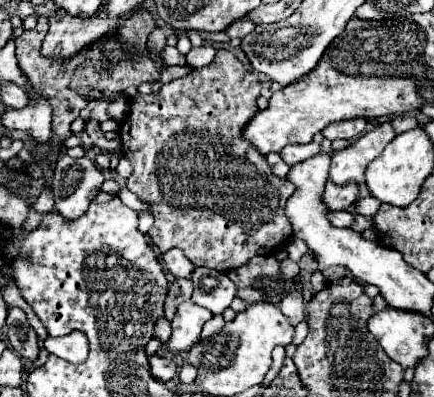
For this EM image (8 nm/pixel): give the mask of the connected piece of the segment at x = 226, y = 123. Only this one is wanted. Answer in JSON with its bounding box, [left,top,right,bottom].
[119,50,293,270]

